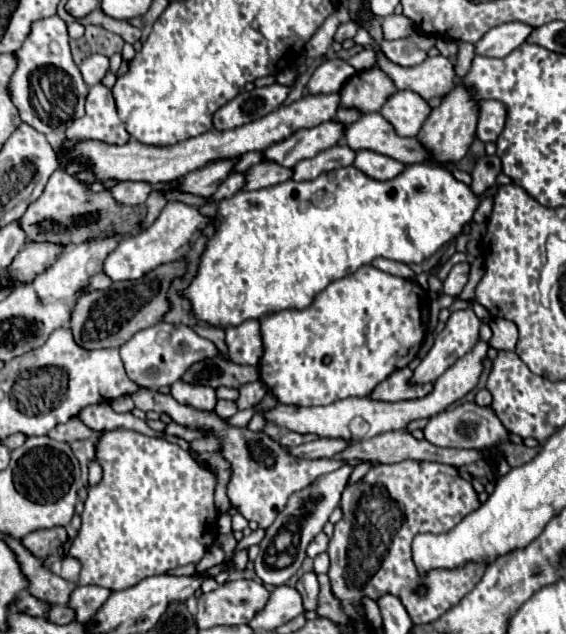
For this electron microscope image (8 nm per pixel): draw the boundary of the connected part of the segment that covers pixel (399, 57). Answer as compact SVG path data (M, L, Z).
M376 16L370 18L370 22L358 22L358 24L362 24L362 28L366 28L370 32L370 36L374 38L374 42L380 46L380 50L384 52L384 56L390 62L400 64L404 68L424 62L426 60L426 52L434 46L434 38L386 40L382 36L382 28L380 28L380 22L376 20Z

